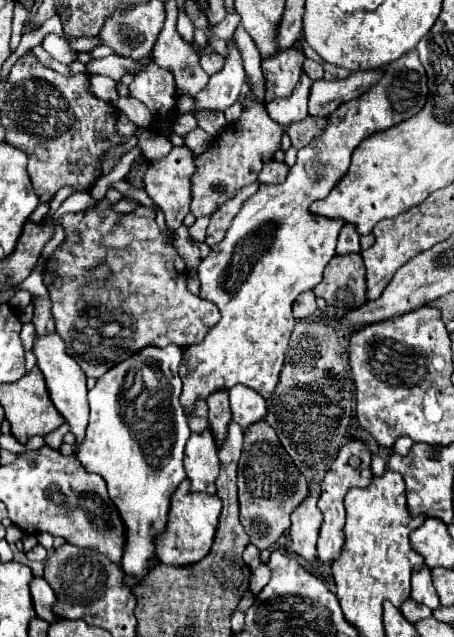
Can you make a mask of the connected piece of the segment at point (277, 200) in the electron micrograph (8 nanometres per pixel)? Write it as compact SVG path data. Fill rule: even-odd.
M417 50L407 52L393 64L385 66L385 76L379 84L375 84L369 92L365 92L357 100L349 100L341 104L331 116L327 116L327 128L315 136L307 146L297 152L297 162L289 170L289 176L283 184L261 184L257 194L245 200L239 214L233 218L231 226L227 228L225 238L211 246L209 256L205 256L199 264L199 282L203 300L209 300L219 306L221 320L217 326L209 330L209 336L197 346L189 346L183 352L183 364L179 374L183 378L183 394L181 406L191 412L195 400L199 396L207 398L211 392L221 388L231 388L235 384L245 384L259 392L263 398L269 398L279 382L279 372L283 368L285 350L289 346L289 336L295 326L295 318L291 312L291 304L295 298L305 292L313 290L323 280L323 270L329 260L335 256L335 244L341 228L345 226L343 220L327 220L325 216L311 216L309 206L325 198L331 188L347 174L353 150L371 134L387 130L403 120L409 120L427 100L427 76L425 68L419 62Z

